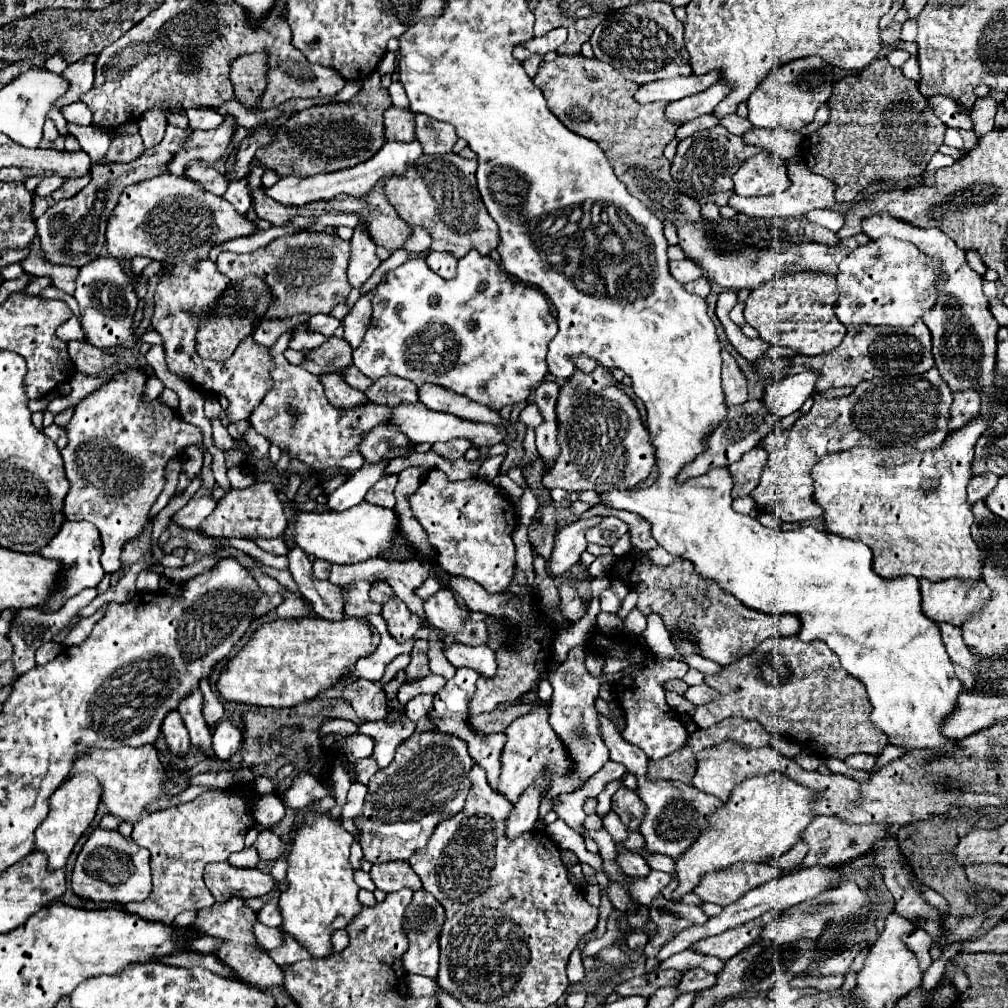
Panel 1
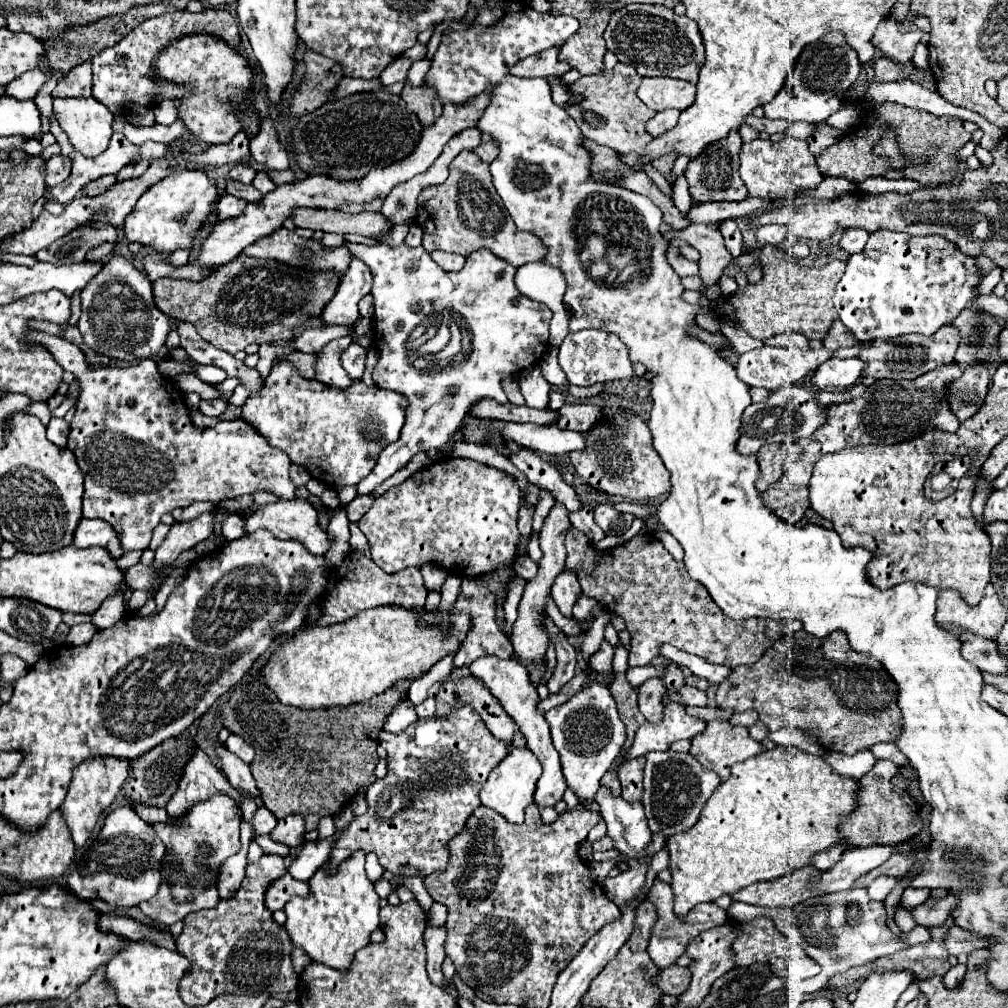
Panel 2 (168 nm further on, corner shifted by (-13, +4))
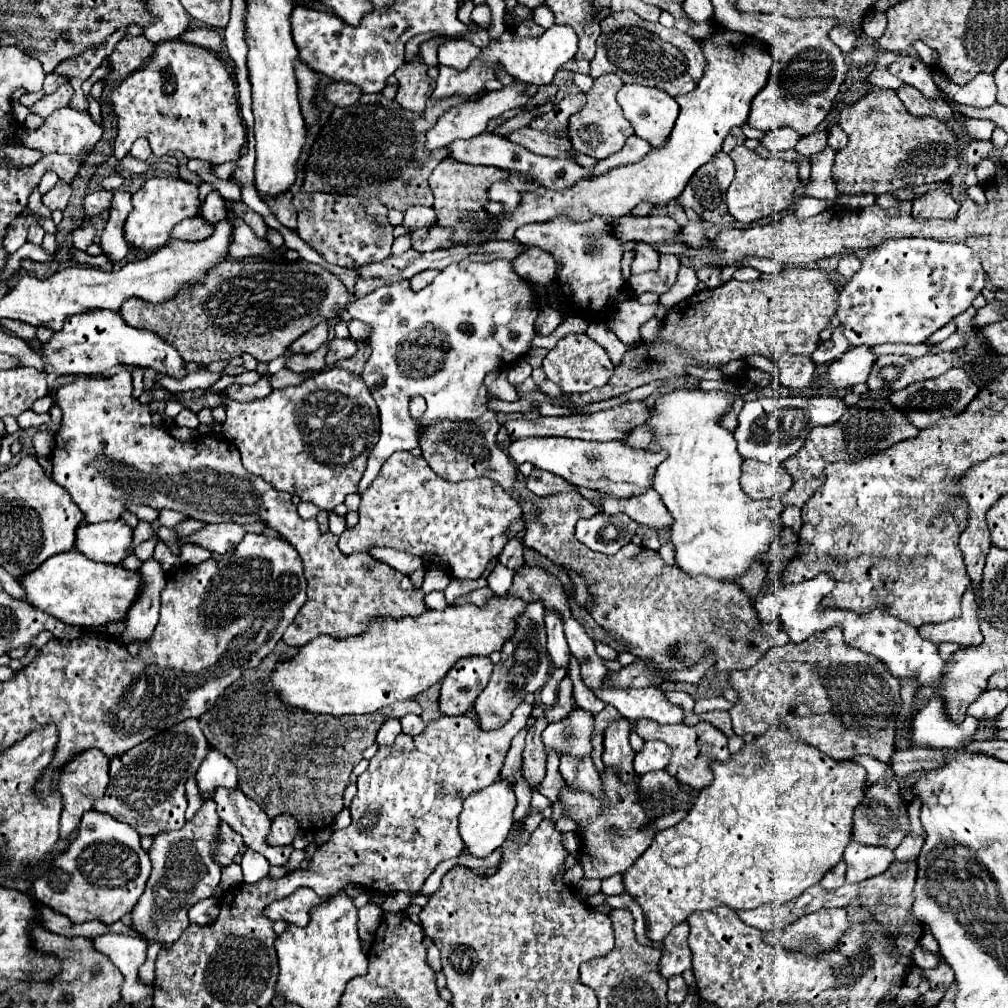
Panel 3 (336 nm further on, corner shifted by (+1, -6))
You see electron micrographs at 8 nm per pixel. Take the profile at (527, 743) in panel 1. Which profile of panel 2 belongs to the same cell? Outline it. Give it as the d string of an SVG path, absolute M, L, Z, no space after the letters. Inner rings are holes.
M510 746L506 760L498 762L492 768L486 784L482 786L480 800L484 806L494 808L498 814L502 814L506 820L510 820L514 824L522 824L524 808L534 800L532 796L534 796L534 788L536 788L538 778L540 778L540 764L538 764L538 758L530 752L530 748L528 746L524 746L524 748Z

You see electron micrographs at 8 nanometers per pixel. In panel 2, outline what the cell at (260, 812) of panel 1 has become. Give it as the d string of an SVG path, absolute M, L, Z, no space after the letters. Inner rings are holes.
M260 806L256 816L254 816L254 836L260 836L260 834L270 834L274 830L274 826L278 824L278 818L266 808L266 806Z

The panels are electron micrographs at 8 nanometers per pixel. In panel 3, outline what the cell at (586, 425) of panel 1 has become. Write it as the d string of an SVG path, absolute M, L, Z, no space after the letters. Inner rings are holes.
M648 490L642 496L634 496L628 500L616 500L612 496L602 494L600 506L606 514L628 514L632 520L636 520L642 526L648 526L652 530L662 530L672 526L672 516L668 514L668 508L662 504L660 494L654 490Z

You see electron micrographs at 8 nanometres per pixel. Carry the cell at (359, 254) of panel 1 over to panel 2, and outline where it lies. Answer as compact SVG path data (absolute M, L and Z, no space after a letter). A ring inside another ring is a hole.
M352 260L348 272L344 274L338 292L326 304L322 318L328 324L354 324L360 314L358 314L358 302L370 292L372 276L370 268L362 264L360 260Z

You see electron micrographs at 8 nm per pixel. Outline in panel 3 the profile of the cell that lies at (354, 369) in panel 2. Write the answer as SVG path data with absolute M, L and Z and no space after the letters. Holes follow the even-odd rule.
M332 338L328 340L328 352L326 352L326 364L334 366L334 362L354 356L358 350L356 342L352 338Z

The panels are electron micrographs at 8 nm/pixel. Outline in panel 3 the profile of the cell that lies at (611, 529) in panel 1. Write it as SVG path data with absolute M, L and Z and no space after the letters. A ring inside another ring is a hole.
M596 514L592 518L582 518L576 524L576 538L584 546L602 554L616 554L624 544L628 544L638 530L638 522L626 514Z

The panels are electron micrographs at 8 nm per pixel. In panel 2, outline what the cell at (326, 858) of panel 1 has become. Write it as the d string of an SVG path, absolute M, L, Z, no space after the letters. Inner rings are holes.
M354 852L350 858L336 866L336 872L332 872L330 862L322 864L308 882L308 896L294 896L284 906L288 916L284 928L288 930L292 942L300 946L312 960L330 968L346 970L356 950L364 948L370 942L370 932L378 928L380 896L374 892L374 886L366 876L364 852Z

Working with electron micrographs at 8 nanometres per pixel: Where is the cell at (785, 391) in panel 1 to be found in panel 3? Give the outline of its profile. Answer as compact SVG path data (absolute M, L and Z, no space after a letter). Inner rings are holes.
M854 346L836 362L830 364L828 376L822 380L824 390L842 390L852 388L858 382L866 382L868 374L876 362L876 354L870 352L870 346Z

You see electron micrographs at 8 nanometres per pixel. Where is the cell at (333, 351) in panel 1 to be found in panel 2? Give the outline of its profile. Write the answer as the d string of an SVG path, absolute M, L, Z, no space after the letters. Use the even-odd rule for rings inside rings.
M296 352L296 354L280 354L280 358L286 356L304 378L314 378L314 360L316 354L304 354L304 352Z

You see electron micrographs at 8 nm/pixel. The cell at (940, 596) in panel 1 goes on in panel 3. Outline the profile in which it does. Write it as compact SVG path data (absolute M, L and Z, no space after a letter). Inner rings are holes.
M970 588L964 592L964 612L958 620L924 624L918 628L918 632L922 638L934 644L954 642L960 646L978 646L982 642L982 632L978 626L978 602L974 592Z

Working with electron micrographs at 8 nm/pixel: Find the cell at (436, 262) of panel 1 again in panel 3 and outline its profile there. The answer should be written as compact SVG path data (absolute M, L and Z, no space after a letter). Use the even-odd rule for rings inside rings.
M424 270L424 272L416 274L416 276L412 276L408 282L412 284L412 290L422 290L422 288L428 286L436 276L438 276L438 270Z

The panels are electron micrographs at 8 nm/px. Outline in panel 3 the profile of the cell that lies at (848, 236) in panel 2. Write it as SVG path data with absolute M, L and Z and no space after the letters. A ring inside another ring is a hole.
M848 254L840 260L838 264L838 272L844 276L844 278L852 278L852 274L856 274L856 270L860 270L860 260L856 258L856 254Z

